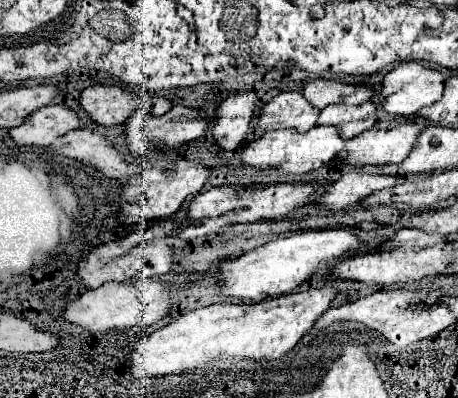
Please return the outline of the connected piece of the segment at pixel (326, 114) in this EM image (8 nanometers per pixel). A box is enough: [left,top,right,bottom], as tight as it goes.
[318,100,378,140]

